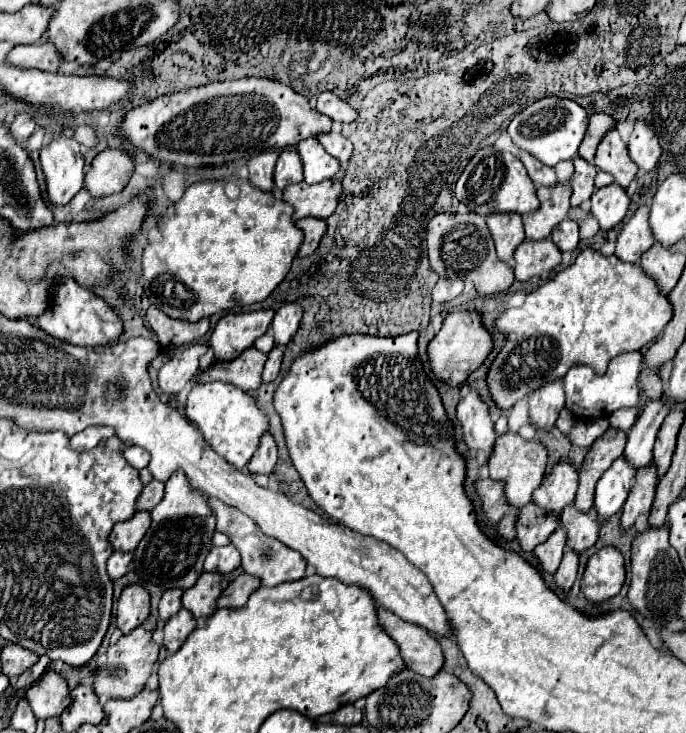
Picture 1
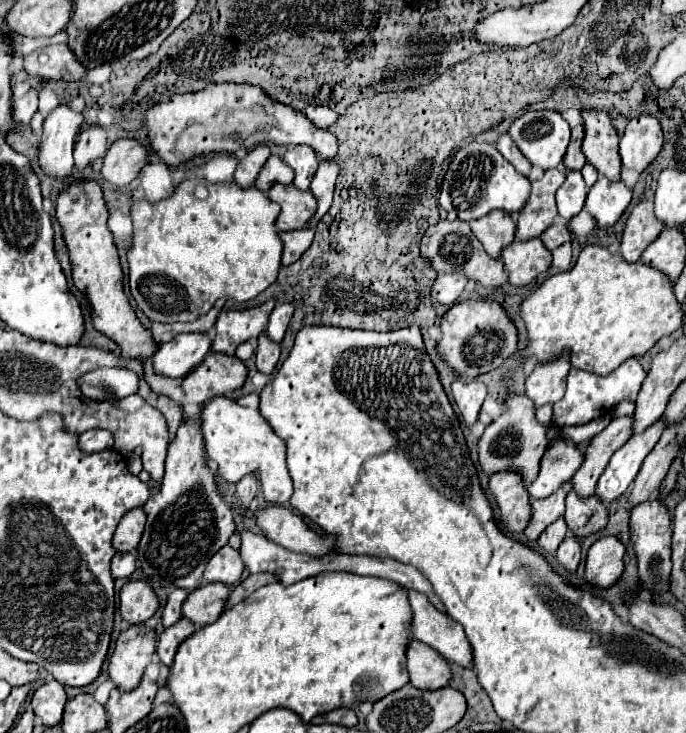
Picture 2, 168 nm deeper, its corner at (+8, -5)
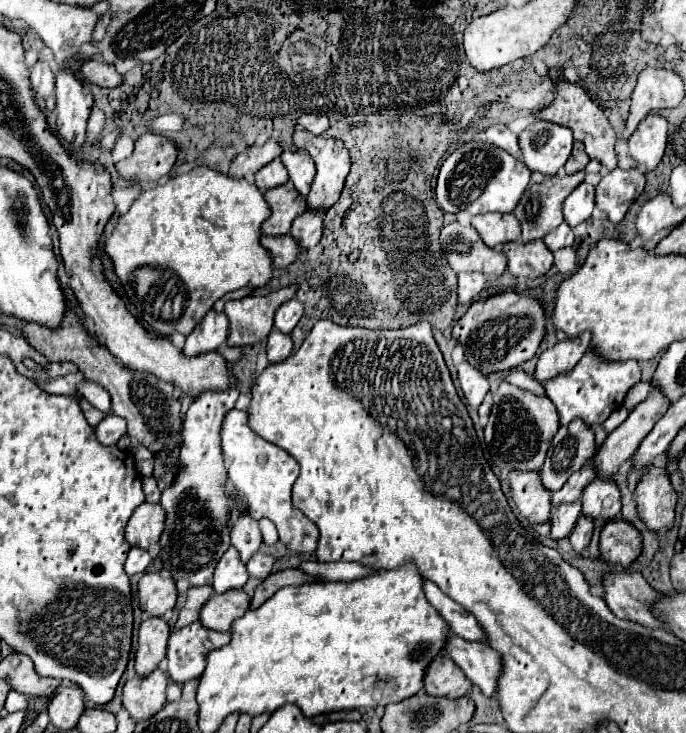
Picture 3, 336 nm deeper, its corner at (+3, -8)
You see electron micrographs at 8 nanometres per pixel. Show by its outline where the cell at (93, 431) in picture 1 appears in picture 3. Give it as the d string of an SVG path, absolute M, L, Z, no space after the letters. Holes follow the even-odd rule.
M114 414L96 426L96 436L106 446L116 444L120 440L120 436L124 436L124 434L126 434L126 424L120 416L114 416Z

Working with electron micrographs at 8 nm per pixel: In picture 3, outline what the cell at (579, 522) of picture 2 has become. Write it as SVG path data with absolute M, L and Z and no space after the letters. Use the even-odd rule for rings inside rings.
M596 478L582 492L582 514L594 520L612 520L620 508L620 490L612 478Z

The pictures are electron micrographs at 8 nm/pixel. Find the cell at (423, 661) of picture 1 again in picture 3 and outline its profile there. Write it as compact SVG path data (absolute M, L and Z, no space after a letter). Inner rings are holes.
M436 656L426 670L424 676L424 690L432 696L444 698L462 698L472 688L472 682L466 680L464 672L448 658Z

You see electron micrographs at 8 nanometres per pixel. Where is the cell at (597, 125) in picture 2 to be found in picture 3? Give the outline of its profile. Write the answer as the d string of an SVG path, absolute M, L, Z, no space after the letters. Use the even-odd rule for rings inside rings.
M558 76L556 86L554 86L554 100L550 104L542 106L538 116L540 116L540 120L554 122L560 126L568 126L574 132L574 138L582 140L582 144L586 146L586 154L590 158L600 160L602 166L606 166L608 170L616 168L616 152L614 152L616 136L614 136L614 130L612 130L608 118L604 116L604 110L598 108L590 100L590 96L584 92L584 88L578 82L568 82L564 76Z

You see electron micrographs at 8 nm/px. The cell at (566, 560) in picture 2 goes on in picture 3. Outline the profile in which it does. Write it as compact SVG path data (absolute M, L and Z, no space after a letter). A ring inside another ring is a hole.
M580 516L574 530L570 532L570 544L576 552L582 552L582 548L588 546L594 532L594 520L588 520L588 516Z

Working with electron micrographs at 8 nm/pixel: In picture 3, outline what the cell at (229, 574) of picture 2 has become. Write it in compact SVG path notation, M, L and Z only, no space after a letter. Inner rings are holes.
M230 546L214 570L214 584L212 586L218 594L222 594L232 588L242 588L246 584L246 580L248 580L248 570L240 562L236 548Z

